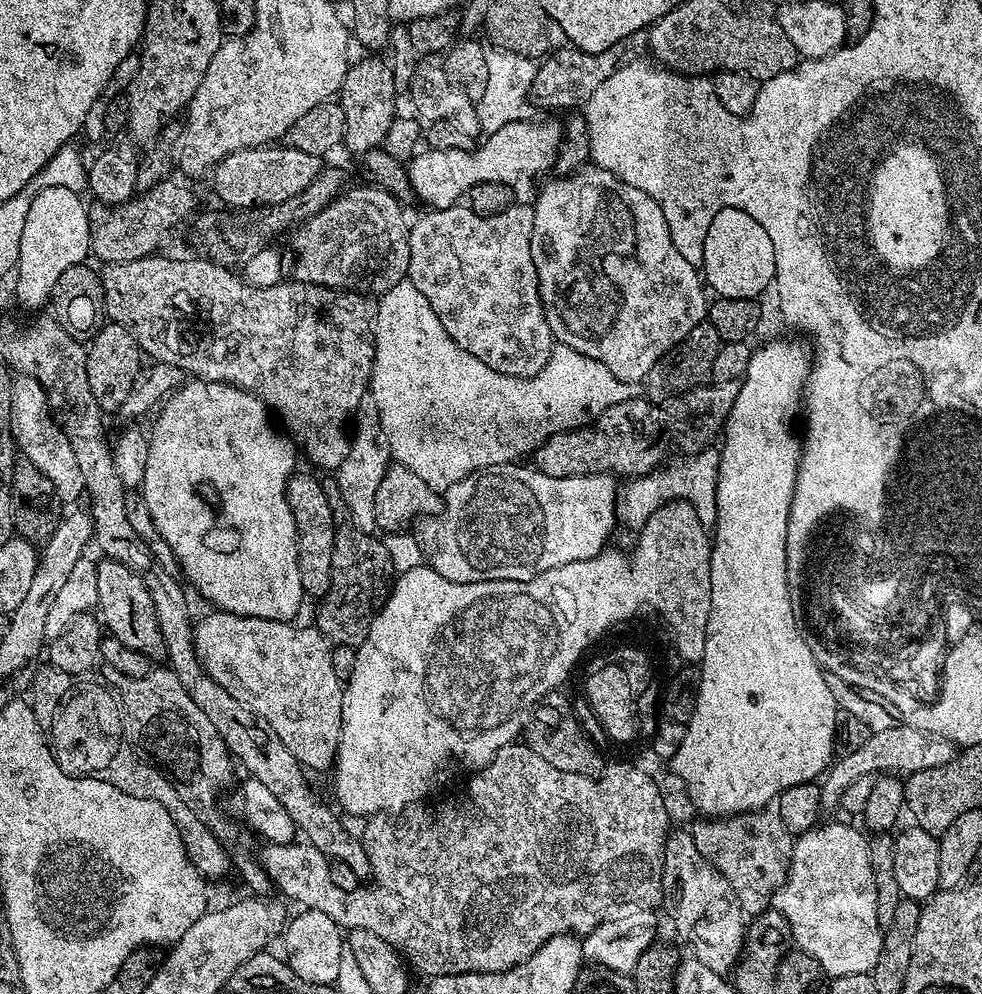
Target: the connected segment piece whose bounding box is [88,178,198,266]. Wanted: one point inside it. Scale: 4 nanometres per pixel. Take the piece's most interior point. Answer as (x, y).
(119, 233)

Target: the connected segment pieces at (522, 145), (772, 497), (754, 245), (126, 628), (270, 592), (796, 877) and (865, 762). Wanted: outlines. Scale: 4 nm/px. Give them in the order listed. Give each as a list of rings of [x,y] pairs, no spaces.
[[[529,118],[518,120],[509,125],[502,126],[500,130],[494,130],[483,137],[484,145],[473,147],[472,150],[438,150],[425,147],[417,151],[411,160],[407,161],[408,181],[412,187],[412,195],[418,201],[428,204],[429,209],[451,208],[456,200],[463,197],[478,182],[502,182],[503,184],[519,185],[519,180],[532,180],[543,172],[552,172],[556,166],[561,145],[564,142],[565,125],[556,120],[536,120]]]
[[[772,340],[769,344],[757,347],[753,351],[752,373],[746,374],[744,391],[740,392],[736,412],[730,413],[727,446],[718,448],[720,453],[720,471],[716,473],[716,533],[711,533],[712,557],[710,558],[710,618],[706,622],[706,646],[704,659],[699,661],[700,688],[696,692],[694,714],[684,725],[682,746],[678,746],[678,754],[674,754],[670,767],[676,771],[678,779],[684,783],[692,804],[697,813],[708,818],[721,816],[737,816],[739,812],[754,812],[769,807],[783,792],[790,790],[790,786],[813,783],[817,778],[825,775],[826,769],[833,763],[834,745],[836,743],[836,699],[832,693],[832,685],[820,663],[810,654],[810,647],[802,638],[798,626],[798,608],[791,602],[790,586],[787,585],[786,568],[786,534],[788,533],[788,519],[790,506],[796,489],[796,476],[800,472],[801,441],[792,433],[792,419],[802,408],[802,397],[806,392],[808,374],[814,363],[807,343],[799,344],[796,340]]]
[[[718,210],[714,222],[710,222],[710,230],[706,230],[702,279],[711,291],[712,288],[716,291],[717,297],[729,297],[733,302],[754,300],[767,288],[769,291],[776,279],[776,267],[774,242],[766,226],[742,210]]]
[[[100,558],[95,561],[98,574],[98,609],[99,619],[111,639],[122,642],[122,646],[130,646],[130,650],[138,650],[149,661],[160,662],[165,659],[164,643],[162,642],[162,630],[158,626],[158,614],[154,614],[154,602],[150,599],[150,590],[146,590],[146,582],[130,566],[126,566],[117,560]]]
[[[189,379],[180,384],[163,401],[160,413],[152,424],[148,436],[148,457],[146,458],[146,478],[142,485],[142,495],[149,507],[150,517],[158,528],[158,534],[170,544],[170,549],[177,556],[183,579],[193,584],[206,599],[221,612],[233,612],[239,616],[253,616],[263,620],[295,621],[300,603],[306,600],[302,590],[302,578],[298,574],[298,546],[296,545],[296,523],[294,514],[290,514],[290,502],[286,502],[286,482],[297,467],[298,449],[287,435],[272,429],[273,421],[262,401],[249,392],[243,392],[229,384],[219,384],[209,380]]]
[[[824,822],[817,827],[811,828],[808,832],[799,833],[795,837],[792,846],[792,860],[788,864],[788,881],[776,891],[774,897],[775,908],[781,911],[788,919],[795,947],[801,952],[810,954],[810,958],[817,960],[822,966],[824,973],[832,978],[845,976],[846,974],[871,973],[872,967],[878,962],[878,954],[882,954],[884,929],[880,927],[880,923],[878,922],[878,894],[874,886],[874,870],[870,866],[868,840],[865,833],[859,827],[857,828],[851,828],[848,824],[827,824],[827,822]]]
[[[897,722],[890,730],[873,732],[870,738],[866,738],[866,743],[859,750],[843,753],[827,769],[820,784],[821,809],[839,809],[842,794],[846,794],[846,786],[850,786],[850,782],[854,782],[858,778],[899,772],[911,774],[930,770],[934,766],[946,766],[946,762],[950,762],[957,751],[957,745],[953,744],[951,740],[942,738],[938,734],[930,734],[926,730],[912,728],[903,722]]]

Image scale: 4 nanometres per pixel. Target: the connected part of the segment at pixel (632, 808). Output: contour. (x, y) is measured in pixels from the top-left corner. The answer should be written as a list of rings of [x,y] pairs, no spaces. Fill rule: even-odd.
[[[513,742],[502,746],[502,750],[494,754],[487,766],[473,771],[469,776],[472,777],[465,782],[464,789],[457,796],[448,796],[436,805],[428,804],[429,802],[413,804],[392,819],[384,814],[367,817],[365,824],[368,825],[362,831],[362,839],[366,858],[370,858],[372,867],[370,880],[371,883],[376,883],[373,888],[361,886],[354,890],[338,890],[338,886],[334,886],[330,879],[328,857],[307,842],[268,844],[264,856],[262,852],[262,863],[272,877],[273,885],[277,889],[281,888],[290,899],[297,900],[301,909],[320,910],[342,930],[370,930],[370,934],[378,934],[378,938],[401,953],[413,969],[416,967],[418,971],[425,972],[425,977],[428,978],[467,972],[505,972],[526,962],[526,958],[535,954],[550,938],[590,933],[609,913],[621,906],[656,906],[659,900],[665,899],[664,844],[668,841],[670,831],[668,808],[664,805],[664,796],[660,793],[659,786],[642,769],[635,768],[632,764],[609,763],[597,777],[570,774],[566,770],[558,770],[558,766],[550,766],[546,758],[538,758],[538,754],[534,754],[534,750],[530,750],[527,744]]]

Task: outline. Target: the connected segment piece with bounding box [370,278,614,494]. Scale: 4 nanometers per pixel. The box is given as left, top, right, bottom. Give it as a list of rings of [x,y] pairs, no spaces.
[[[407,278],[398,282],[398,286],[390,286],[390,290],[379,293],[375,330],[376,349],[370,395],[378,406],[378,418],[391,459],[406,466],[406,470],[414,470],[414,474],[418,474],[426,486],[441,494],[471,472],[483,472],[499,464],[511,464],[527,457],[543,440],[558,434],[559,429],[576,424],[578,394],[614,394],[614,384],[610,382],[610,370],[606,370],[606,366],[559,342],[553,343],[550,358],[546,358],[542,370],[532,377],[495,372],[452,341],[434,314],[430,302],[426,302],[418,286]]]

